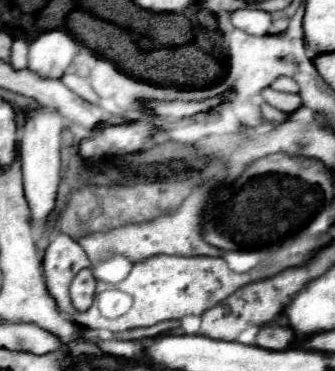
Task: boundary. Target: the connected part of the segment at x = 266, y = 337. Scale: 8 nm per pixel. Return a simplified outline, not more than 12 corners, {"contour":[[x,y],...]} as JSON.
{"contour":[[287,326],[261,328],[255,346],[269,350],[291,348],[295,334]]}

